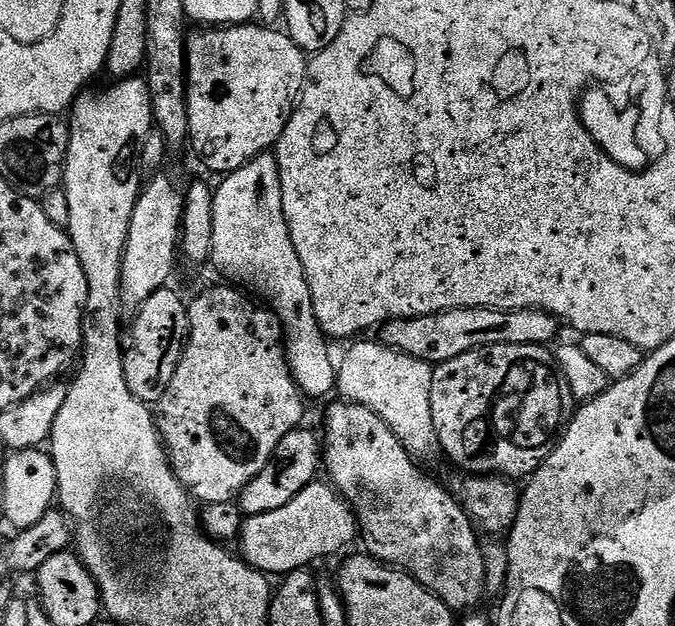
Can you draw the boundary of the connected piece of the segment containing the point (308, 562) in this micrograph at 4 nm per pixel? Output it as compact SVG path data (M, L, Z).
M320 483L306 486L306 490L302 490L294 502L286 502L282 510L270 510L270 514L258 514L245 519L238 545L242 559L250 567L280 578L299 568L312 566L315 560L323 556L342 551L355 536L357 539L358 521L352 505L331 483Z

